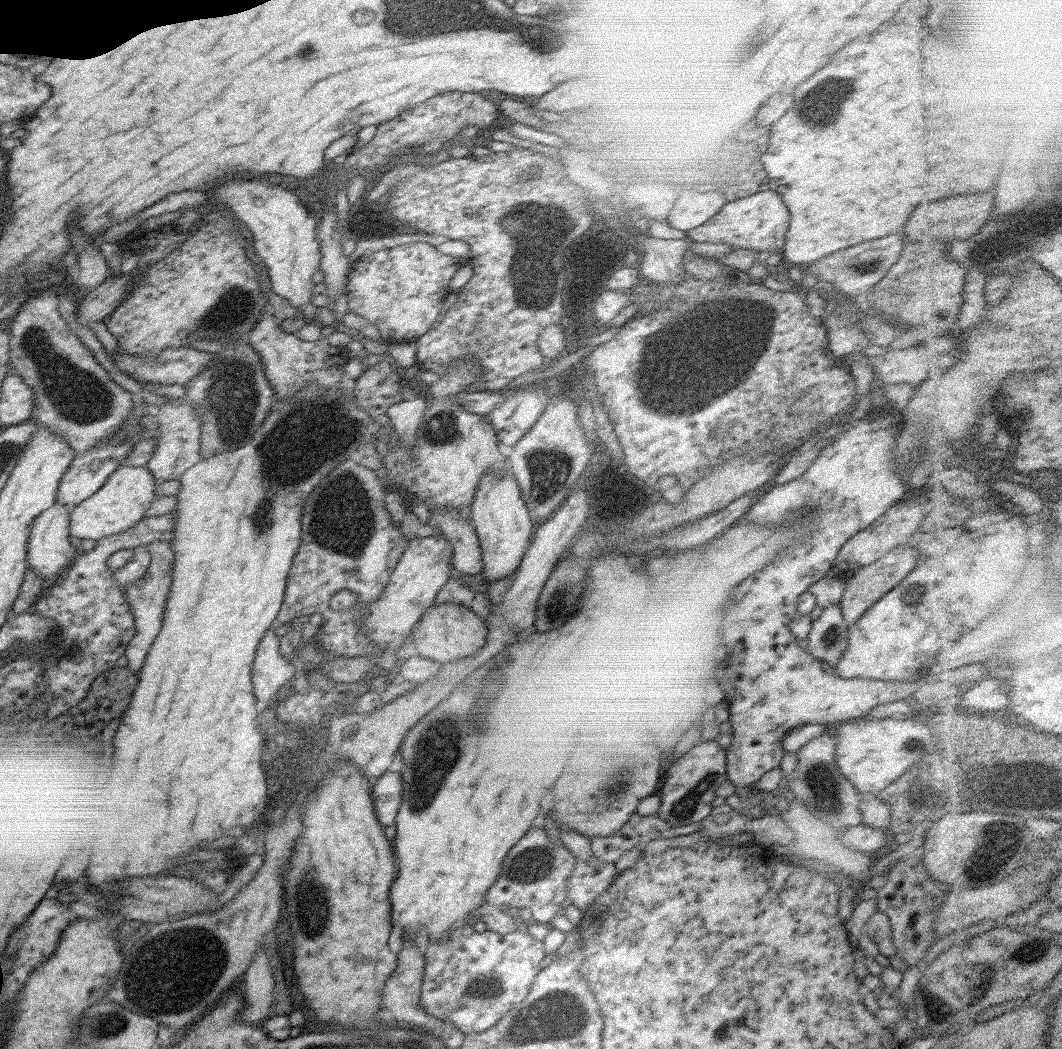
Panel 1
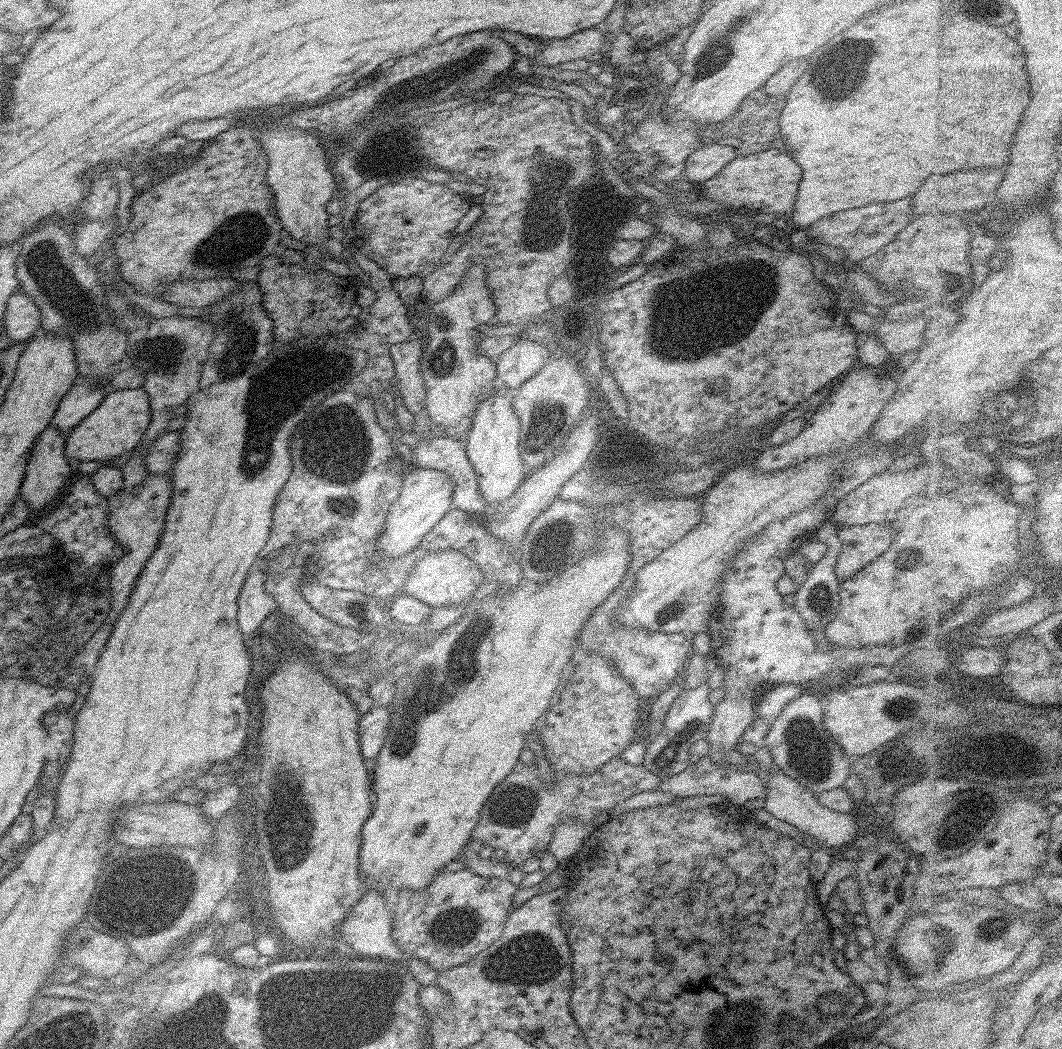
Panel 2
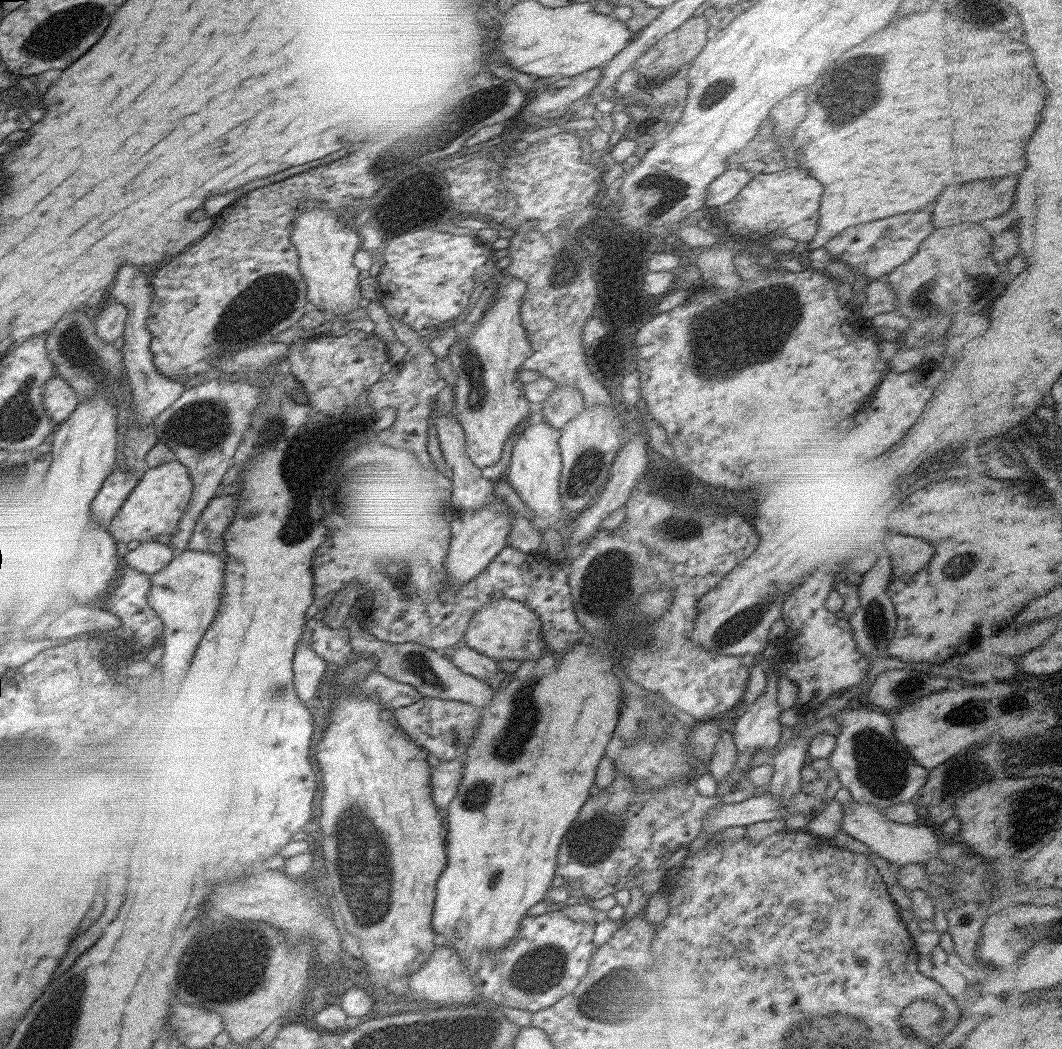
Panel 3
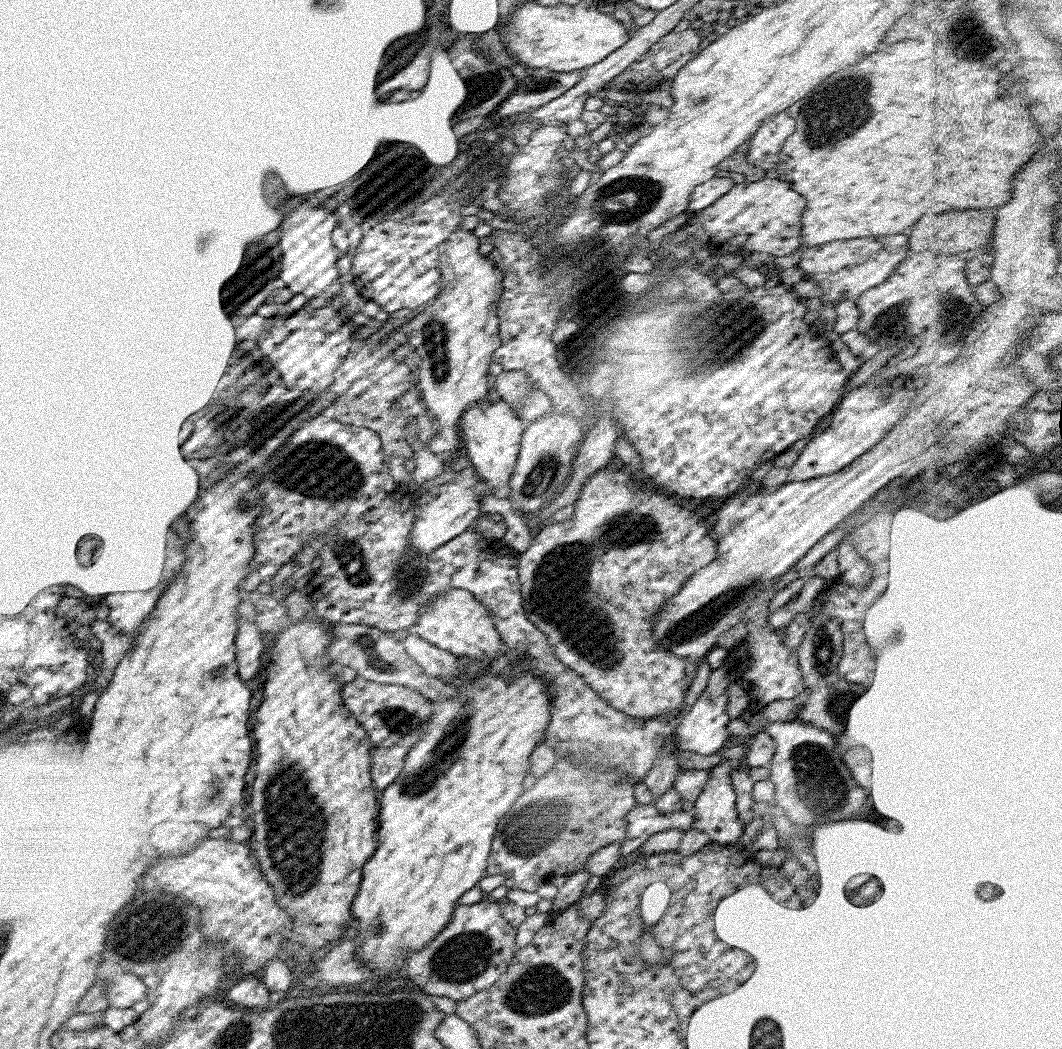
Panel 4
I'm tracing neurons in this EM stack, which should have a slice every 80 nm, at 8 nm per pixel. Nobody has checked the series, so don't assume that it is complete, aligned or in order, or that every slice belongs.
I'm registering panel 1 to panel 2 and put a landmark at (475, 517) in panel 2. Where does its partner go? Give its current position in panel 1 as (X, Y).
(484, 577)

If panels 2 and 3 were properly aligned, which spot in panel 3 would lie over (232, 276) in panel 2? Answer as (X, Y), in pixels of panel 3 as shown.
(259, 340)

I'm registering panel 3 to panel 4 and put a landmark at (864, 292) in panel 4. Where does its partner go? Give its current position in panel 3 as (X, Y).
(892, 274)

